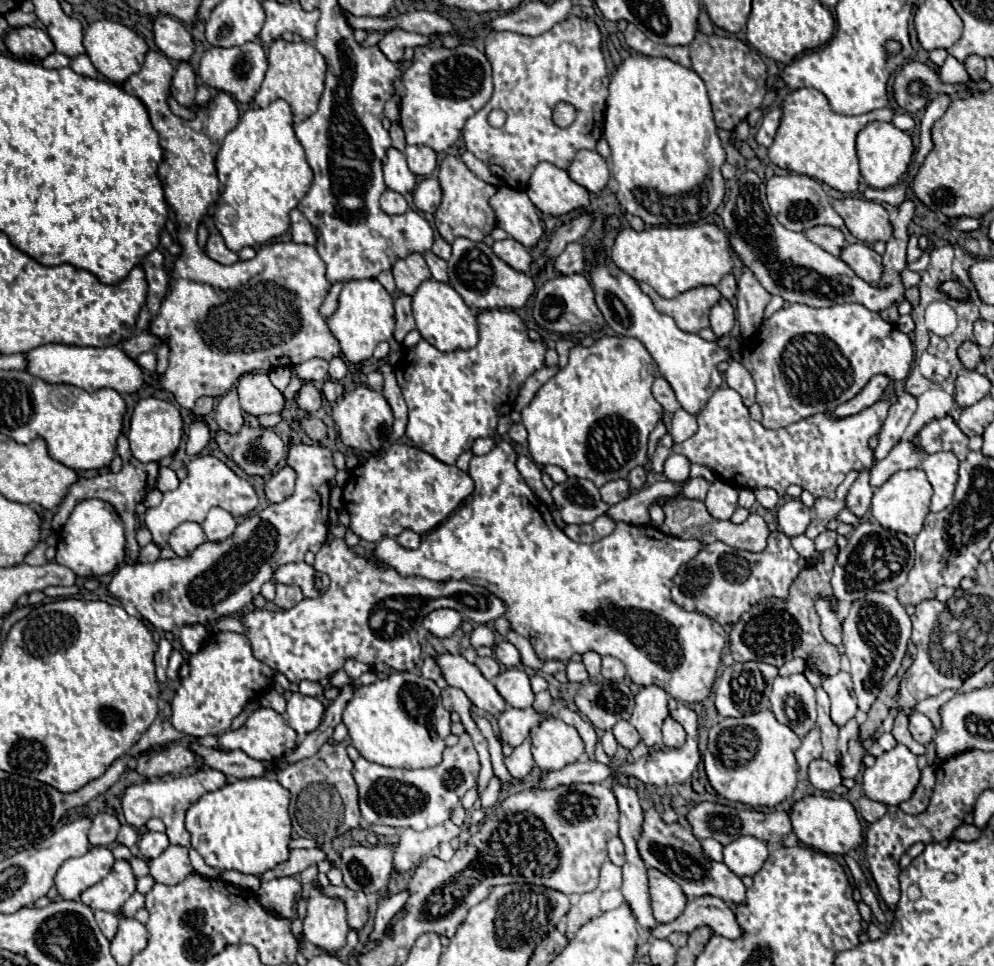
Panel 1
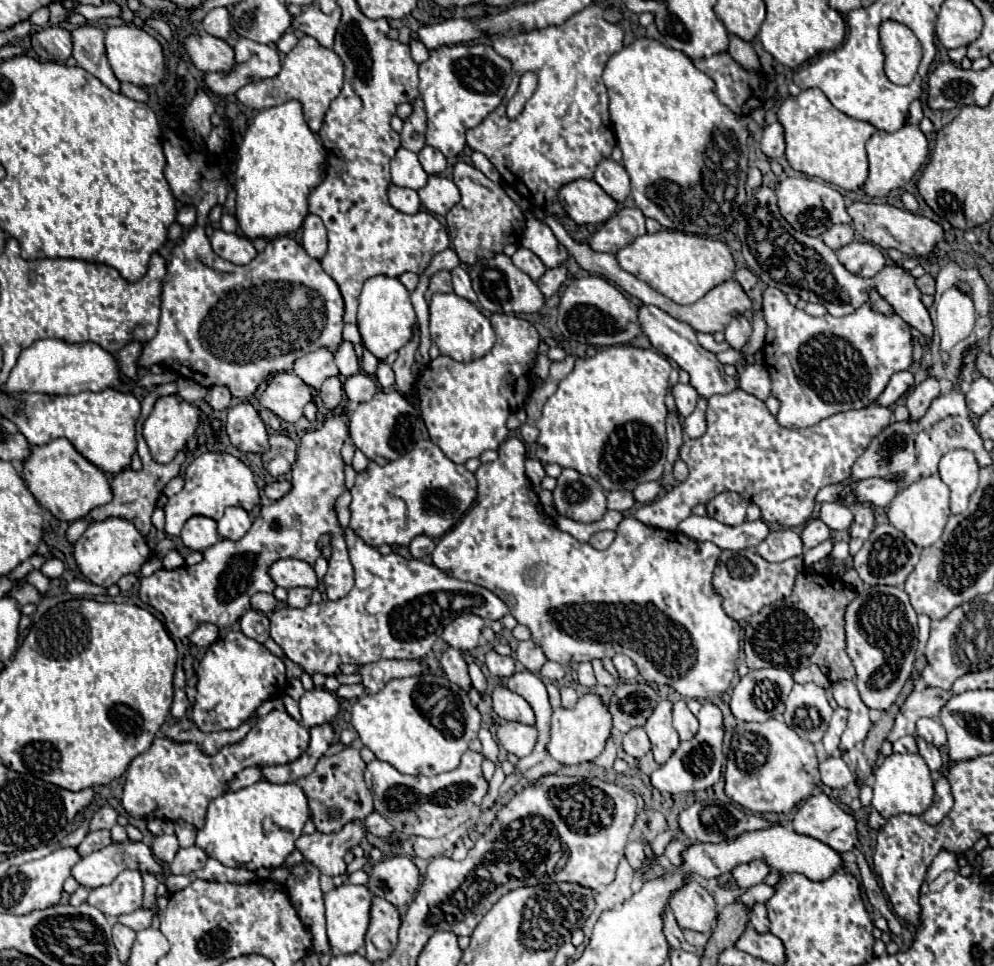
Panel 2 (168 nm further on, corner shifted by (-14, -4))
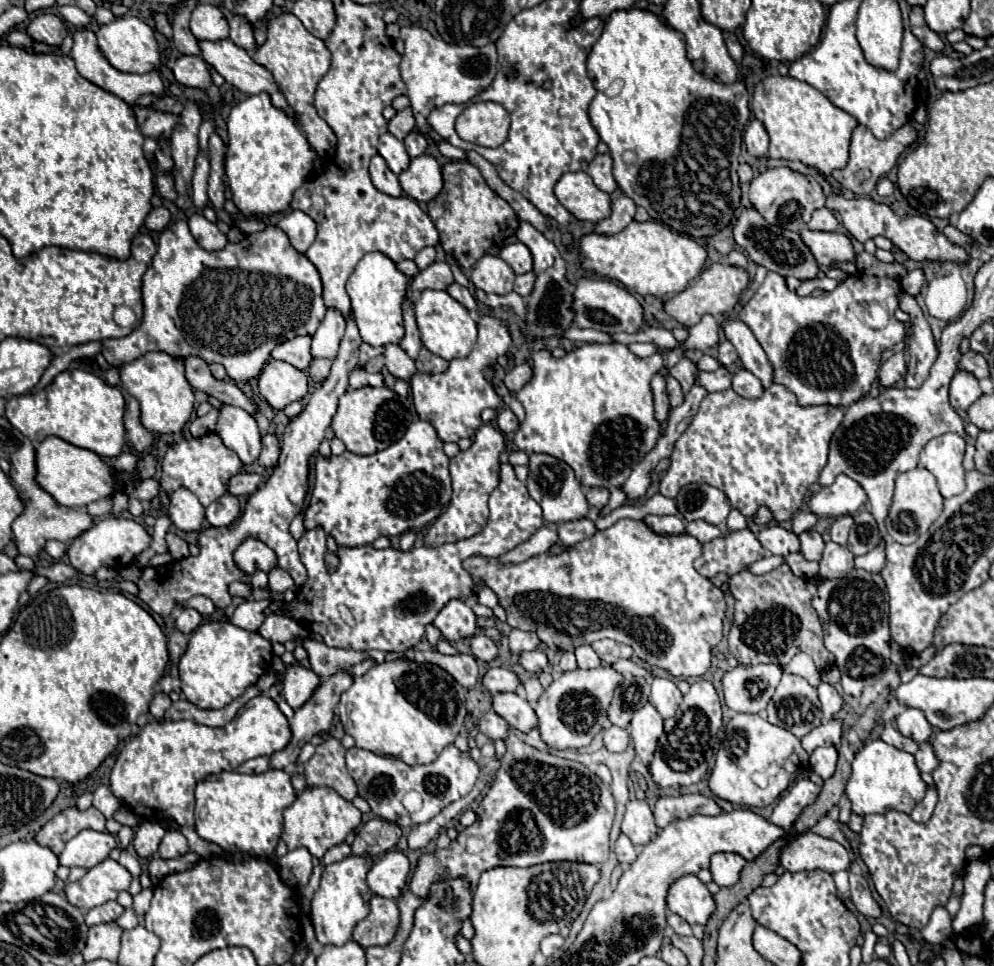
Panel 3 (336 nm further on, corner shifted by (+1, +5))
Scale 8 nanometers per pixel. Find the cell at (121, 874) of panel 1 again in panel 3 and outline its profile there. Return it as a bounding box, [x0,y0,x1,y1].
[64,859,132,909]

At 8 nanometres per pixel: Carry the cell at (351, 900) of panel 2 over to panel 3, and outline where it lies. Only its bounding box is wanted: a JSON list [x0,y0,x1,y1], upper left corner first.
[312,855,374,945]

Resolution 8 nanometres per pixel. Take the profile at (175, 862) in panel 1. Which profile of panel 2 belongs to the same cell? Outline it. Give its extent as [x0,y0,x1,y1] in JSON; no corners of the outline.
[169,846,207,876]

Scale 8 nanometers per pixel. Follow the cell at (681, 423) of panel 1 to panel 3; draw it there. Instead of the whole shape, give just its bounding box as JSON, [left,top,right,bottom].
[670,357,696,393]

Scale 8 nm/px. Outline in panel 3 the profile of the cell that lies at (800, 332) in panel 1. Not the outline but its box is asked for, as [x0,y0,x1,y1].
[738,271,906,405]

